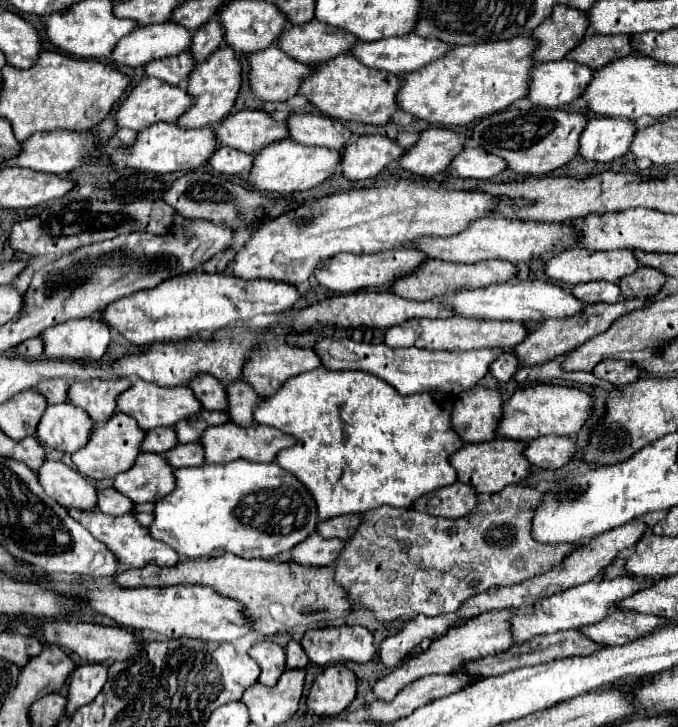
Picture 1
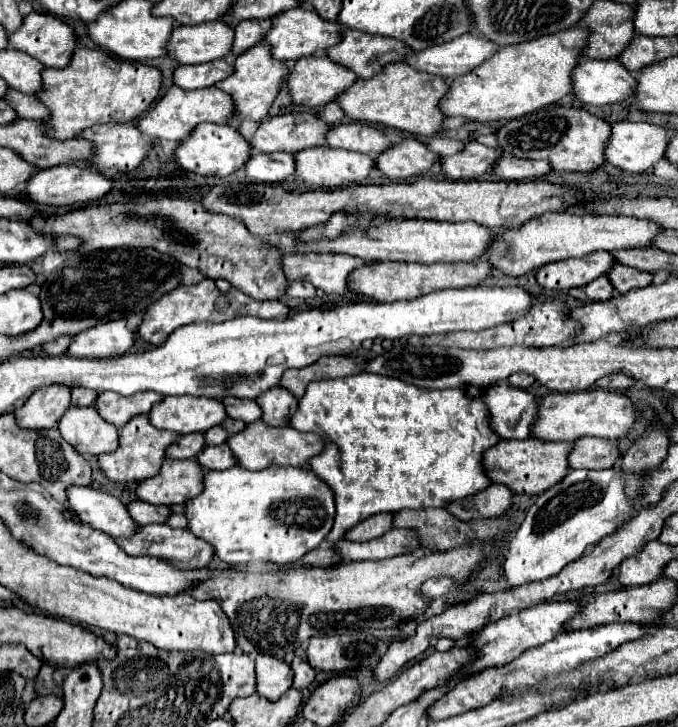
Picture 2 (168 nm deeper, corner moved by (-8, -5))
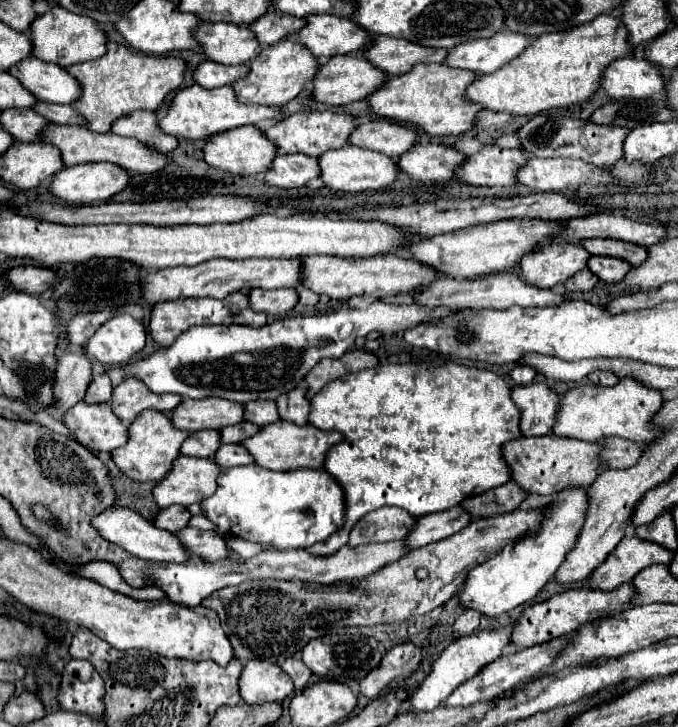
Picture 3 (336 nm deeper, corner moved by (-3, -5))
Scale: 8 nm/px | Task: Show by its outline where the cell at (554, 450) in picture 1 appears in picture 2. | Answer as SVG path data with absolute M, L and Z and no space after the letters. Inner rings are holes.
M582 437L574 443L568 463L572 469L610 469L620 459L620 449L614 441L600 437Z

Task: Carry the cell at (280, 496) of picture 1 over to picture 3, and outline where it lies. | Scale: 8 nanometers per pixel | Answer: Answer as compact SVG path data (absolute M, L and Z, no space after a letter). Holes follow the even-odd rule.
M257 465L225 469L217 479L217 491L201 501L201 511L223 539L239 537L275 551L307 549L345 523L343 491L325 469L269 471Z

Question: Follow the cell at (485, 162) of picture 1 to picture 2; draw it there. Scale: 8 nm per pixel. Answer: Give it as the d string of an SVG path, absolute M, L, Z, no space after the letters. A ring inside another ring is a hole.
M502 157L494 165L494 175L504 181L536 181L548 173L552 173L552 167L548 161Z

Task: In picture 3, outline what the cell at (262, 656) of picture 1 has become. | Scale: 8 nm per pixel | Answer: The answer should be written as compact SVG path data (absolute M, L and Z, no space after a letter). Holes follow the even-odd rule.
M253 659L243 667L239 691L243 701L251 705L283 701L293 691L293 681L279 665Z

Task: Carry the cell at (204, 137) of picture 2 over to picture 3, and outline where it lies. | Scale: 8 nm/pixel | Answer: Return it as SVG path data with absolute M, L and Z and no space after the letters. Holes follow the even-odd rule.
M243 125L243 127L235 127L231 131L221 131L215 135L209 135L205 139L203 145L203 159L207 165L223 169L227 173L233 175L257 175L257 173L265 173L271 157L275 157L277 147L263 137L263 133L253 127L253 125Z

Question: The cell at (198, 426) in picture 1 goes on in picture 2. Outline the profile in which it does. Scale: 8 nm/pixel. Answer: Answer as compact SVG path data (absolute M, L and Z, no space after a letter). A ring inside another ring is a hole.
M212 427L212 429L208 429L208 431L204 433L208 445L222 445L222 443L226 443L226 439L228 439L230 435L232 435L232 433L230 433L228 429L224 429L224 427Z

